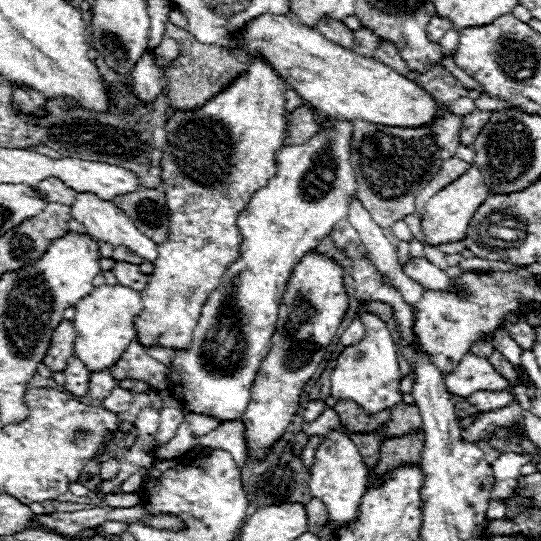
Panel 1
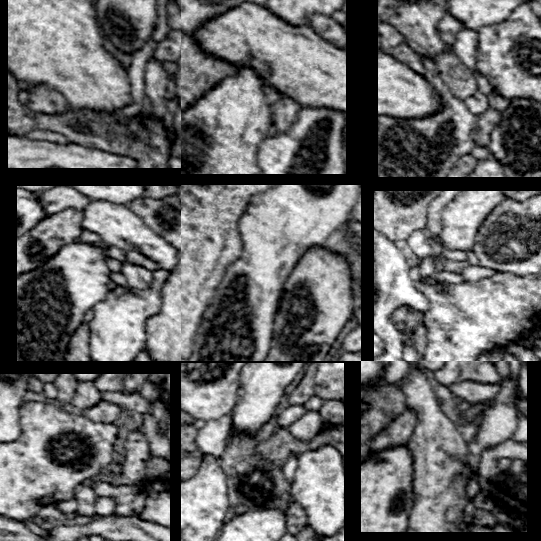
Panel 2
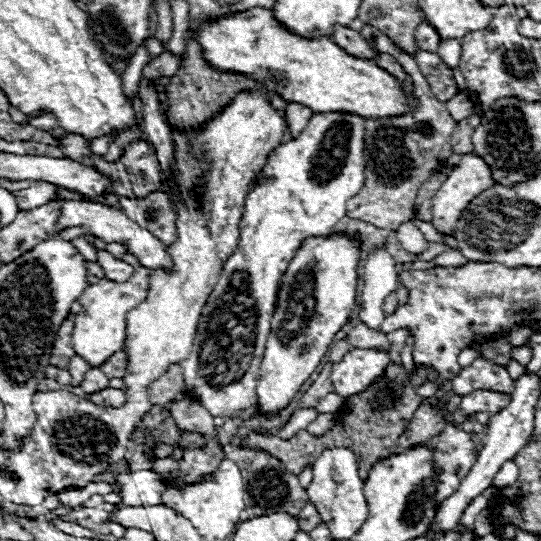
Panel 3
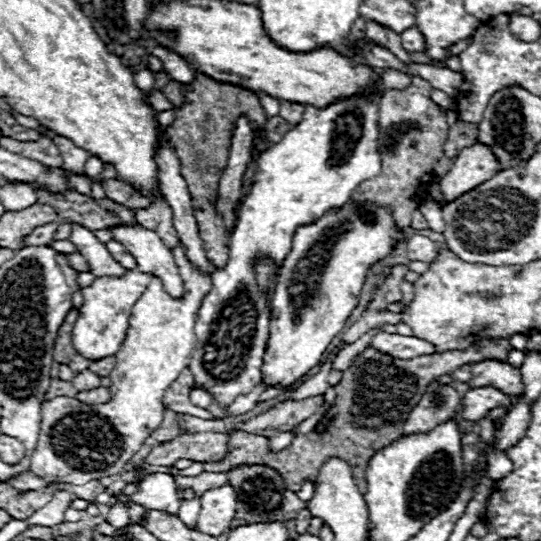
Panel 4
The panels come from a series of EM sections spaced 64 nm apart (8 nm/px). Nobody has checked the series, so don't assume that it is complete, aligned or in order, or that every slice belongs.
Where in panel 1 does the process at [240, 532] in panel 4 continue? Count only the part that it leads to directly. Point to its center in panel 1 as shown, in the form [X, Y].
[272, 527]

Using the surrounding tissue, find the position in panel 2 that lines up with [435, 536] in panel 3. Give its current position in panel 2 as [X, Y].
[421, 527]

